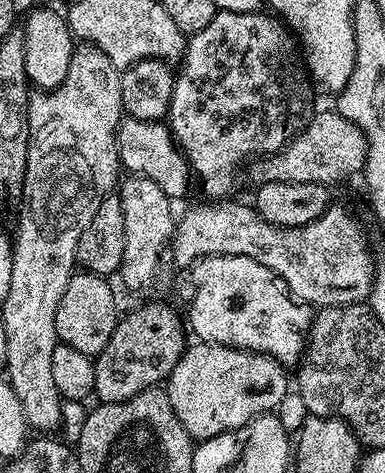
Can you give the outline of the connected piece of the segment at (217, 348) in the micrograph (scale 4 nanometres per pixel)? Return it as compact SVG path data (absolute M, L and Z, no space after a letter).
M189 344L185 348L166 382L170 407L174 407L174 415L178 415L182 427L186 427L193 442L209 441L211 437L229 433L250 423L255 417L263 417L279 410L282 399L290 391L289 370L279 361L265 353L250 353L247 349L233 349L231 345L195 344Z

